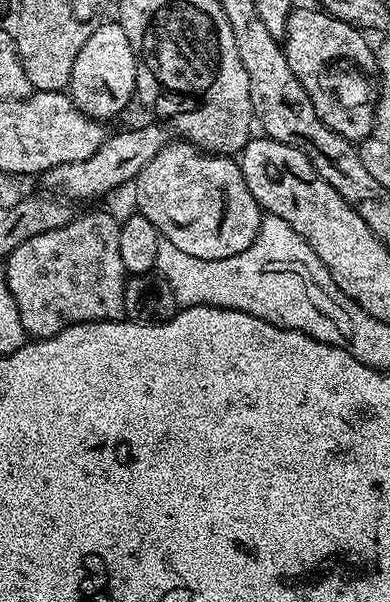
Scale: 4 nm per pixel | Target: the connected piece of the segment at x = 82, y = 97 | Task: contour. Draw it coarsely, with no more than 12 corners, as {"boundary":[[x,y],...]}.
{"boundary":[[106,20],[79,48],[67,93],[88,118],[121,114],[135,52]]}

